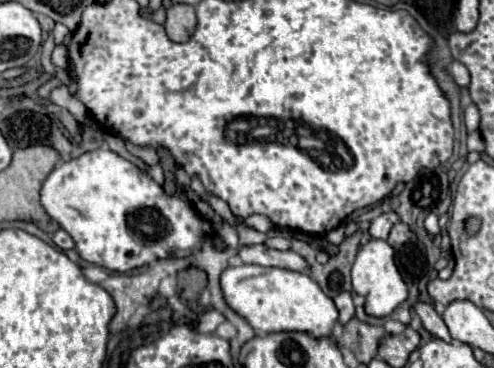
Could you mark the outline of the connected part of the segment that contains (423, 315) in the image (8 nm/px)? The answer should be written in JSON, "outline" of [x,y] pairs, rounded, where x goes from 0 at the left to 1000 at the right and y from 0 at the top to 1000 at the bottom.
{"outline":[[[842,818],[838,834],[834,834],[834,845],[854,867],[862,899],[870,899],[879,916],[887,916],[887,921],[895,921],[895,927],[915,927],[903,878],[895,872],[895,861],[883,851],[883,840],[879,840],[870,823]]]}

